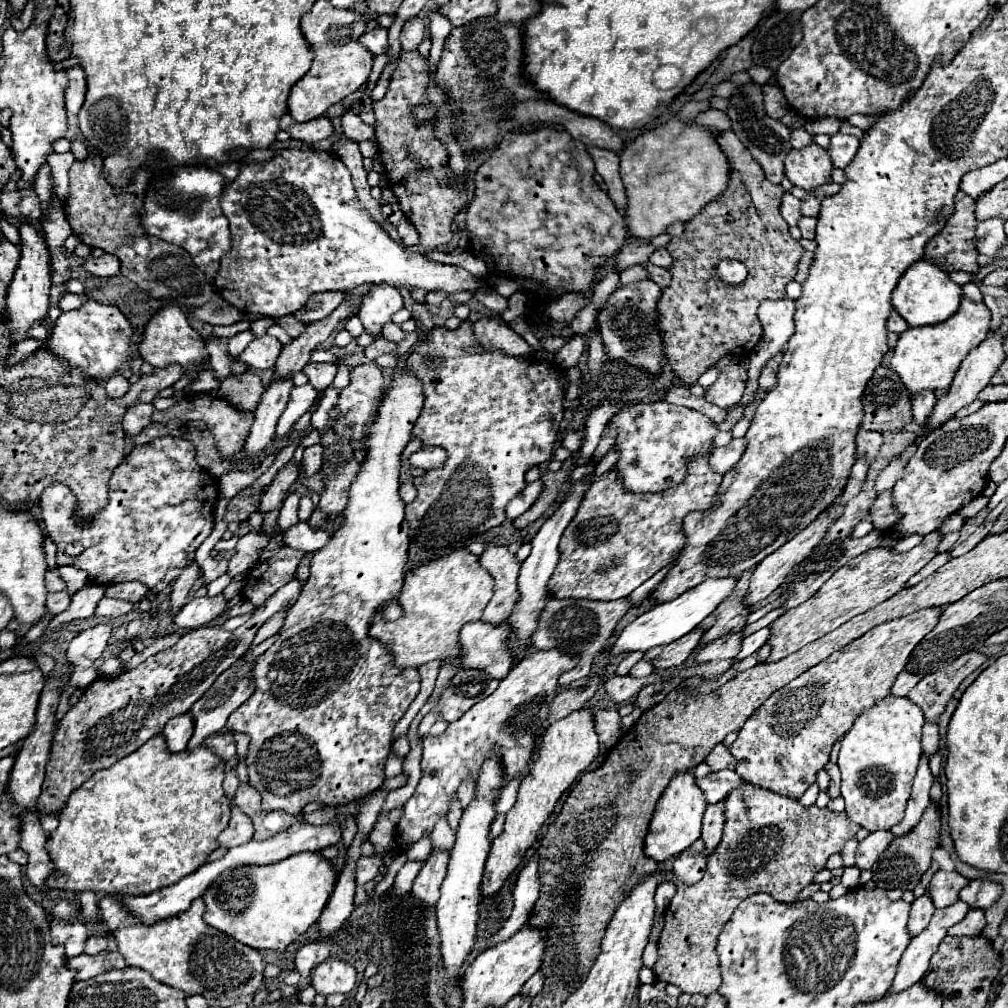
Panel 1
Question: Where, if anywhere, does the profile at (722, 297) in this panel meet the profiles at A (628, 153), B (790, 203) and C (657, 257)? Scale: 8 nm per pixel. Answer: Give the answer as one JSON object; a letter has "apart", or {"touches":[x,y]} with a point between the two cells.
{"A":{"touches":[713,198]},"B":{"touches":[780,211]},"C":{"touches":[670,256]}}

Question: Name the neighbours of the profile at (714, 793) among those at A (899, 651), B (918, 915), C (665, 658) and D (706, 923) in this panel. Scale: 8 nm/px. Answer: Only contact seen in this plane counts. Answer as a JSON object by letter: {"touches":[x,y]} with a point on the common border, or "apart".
{"A":{"touches":[739,775]},"B":"apart","C":"apart","D":{"touches":[732,790]}}

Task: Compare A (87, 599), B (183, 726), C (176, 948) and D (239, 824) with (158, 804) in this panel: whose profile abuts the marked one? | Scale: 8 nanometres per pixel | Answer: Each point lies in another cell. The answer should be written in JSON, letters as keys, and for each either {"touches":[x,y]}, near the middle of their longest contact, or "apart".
{"A":"apart","B":{"touches":[168,747]},"C":{"touches":[111,894]},"D":{"touches":[225,828]}}

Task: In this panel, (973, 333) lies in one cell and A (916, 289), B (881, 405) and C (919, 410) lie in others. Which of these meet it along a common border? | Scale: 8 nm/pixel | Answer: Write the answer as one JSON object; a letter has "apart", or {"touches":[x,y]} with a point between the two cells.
{"A":{"touches":[942,321]},"B":{"touches":[901,381]},"C":{"touches":[923,390]}}

